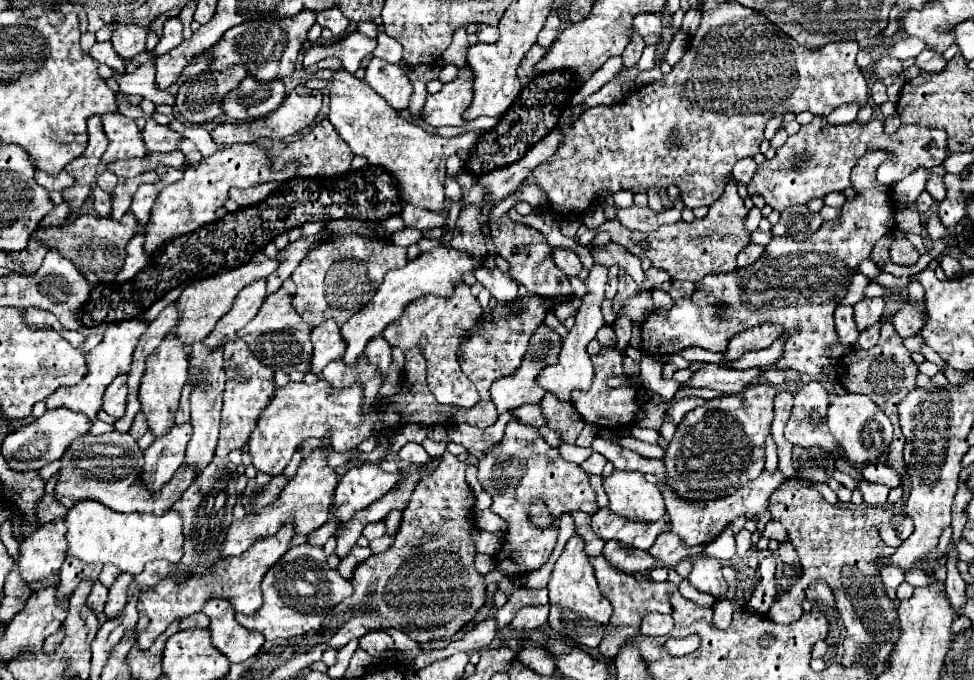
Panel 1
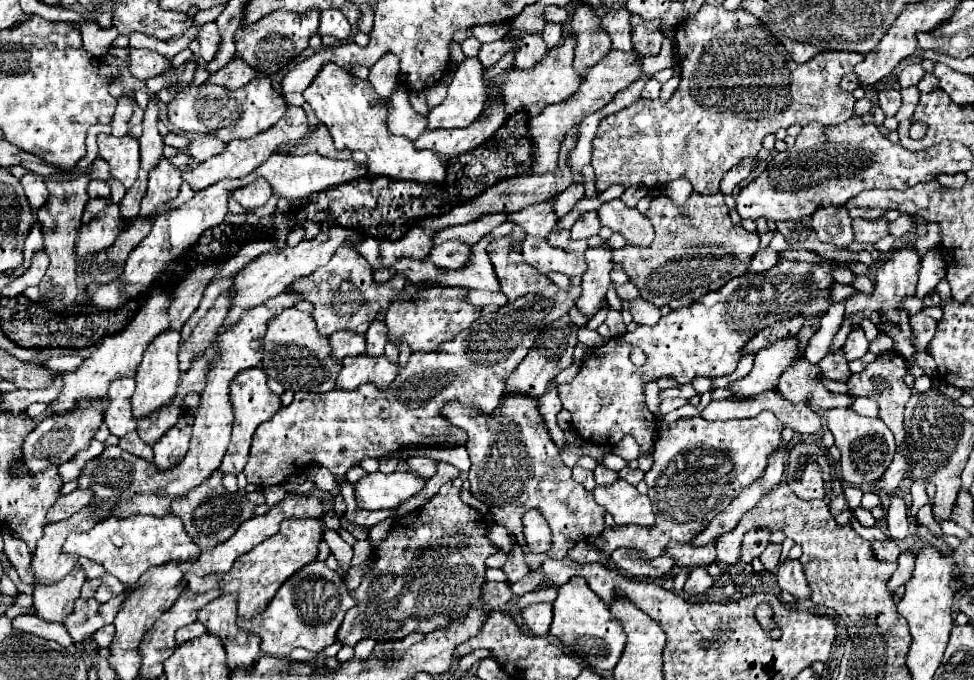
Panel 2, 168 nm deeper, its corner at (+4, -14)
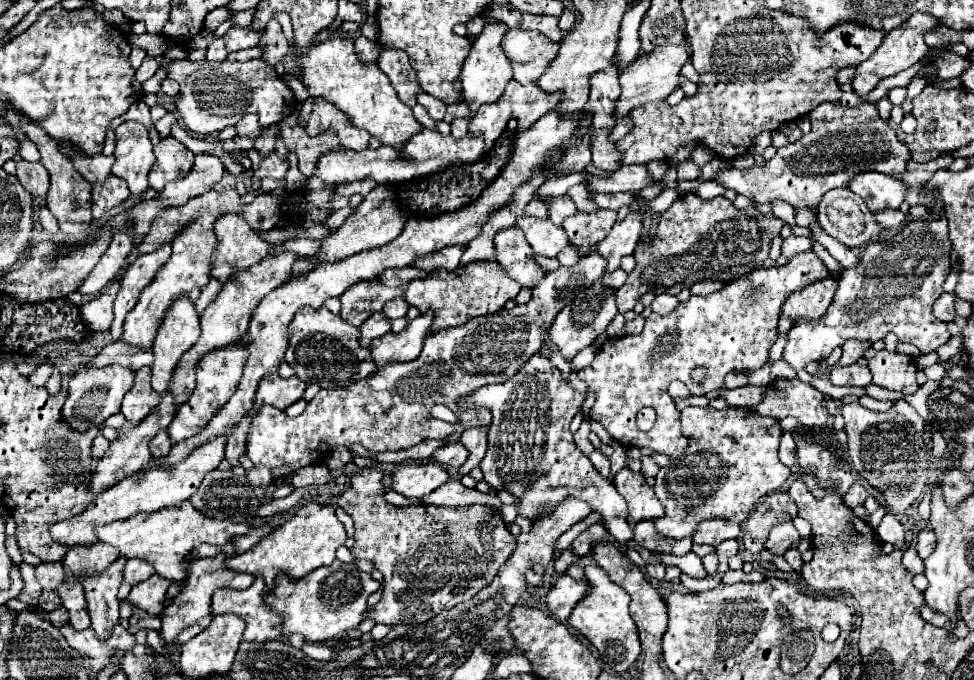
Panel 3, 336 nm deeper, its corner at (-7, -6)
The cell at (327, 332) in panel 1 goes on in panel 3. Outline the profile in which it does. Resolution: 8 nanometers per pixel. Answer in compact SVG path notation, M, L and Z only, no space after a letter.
M372 314L368 320L364 320L364 324L360 326L360 338L358 344L368 348L372 344L374 338L380 338L384 334L390 332L390 322L382 316L382 314Z

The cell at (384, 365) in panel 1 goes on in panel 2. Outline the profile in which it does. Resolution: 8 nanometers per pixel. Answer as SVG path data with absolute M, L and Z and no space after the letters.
M375 320L367 330L367 354L383 356L383 348L387 342L387 326L381 320Z

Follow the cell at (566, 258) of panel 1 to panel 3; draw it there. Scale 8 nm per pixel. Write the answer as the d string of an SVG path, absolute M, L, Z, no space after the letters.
M524 214L516 222L516 226L524 232L528 244L534 248L536 254L554 258L564 248L574 248L578 252L578 256L584 258L584 256L588 256L588 252L592 252L592 246L588 246L588 248L576 248L576 246L572 246L572 242L568 240L564 228L554 226L550 220L538 220L536 216Z

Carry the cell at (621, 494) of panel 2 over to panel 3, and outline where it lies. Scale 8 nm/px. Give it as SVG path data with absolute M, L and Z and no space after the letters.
M622 468L614 476L614 486L628 502L628 524L634 528L640 520L654 520L664 514L652 486L646 484L642 474L634 474L630 468Z

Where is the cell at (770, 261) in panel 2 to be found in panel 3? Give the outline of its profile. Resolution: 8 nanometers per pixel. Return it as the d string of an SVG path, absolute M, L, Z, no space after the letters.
M790 236L782 242L782 256L786 258L794 258L800 252L806 252L812 248L812 240L808 238L798 238L798 236Z

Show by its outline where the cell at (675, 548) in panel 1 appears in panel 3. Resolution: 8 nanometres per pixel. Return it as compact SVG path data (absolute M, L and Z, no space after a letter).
M708 520L708 522L700 522L698 532L694 532L692 540L696 544L712 544L712 546L716 546L716 542L720 544L722 540L738 538L738 536L740 536L740 528L736 524L726 524L722 520Z

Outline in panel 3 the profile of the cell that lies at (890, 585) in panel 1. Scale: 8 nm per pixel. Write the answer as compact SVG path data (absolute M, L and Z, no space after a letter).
M922 530L920 534L918 534L918 542L916 542L916 552L918 552L918 556L922 558L922 560L926 560L932 552L934 552L934 548L936 548L936 536L934 536L934 532L932 530Z

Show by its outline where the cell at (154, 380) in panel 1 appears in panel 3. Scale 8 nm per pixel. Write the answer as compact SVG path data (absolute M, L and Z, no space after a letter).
M180 298L172 304L172 308L168 310L162 326L158 328L156 340L154 340L154 364L152 364L152 390L156 394L164 394L168 390L168 382L172 378L172 372L176 368L176 364L180 362L180 356L184 352L188 352L188 348L192 348L194 340L200 336L200 322L198 322L198 314L192 306L192 302L188 302L186 298Z

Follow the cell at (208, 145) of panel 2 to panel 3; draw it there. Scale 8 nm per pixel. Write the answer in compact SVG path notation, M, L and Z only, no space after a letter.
M246 114L236 122L236 132L238 136L246 136L246 138L254 138L260 132L258 126L258 114Z

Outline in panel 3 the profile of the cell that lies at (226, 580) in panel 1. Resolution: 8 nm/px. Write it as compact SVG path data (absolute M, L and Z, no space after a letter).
M308 502L300 506L288 522L274 528L248 552L226 558L226 562L230 562L230 570L262 576L266 586L272 586L278 576L288 576L290 580L298 580L320 566L332 564L332 560L336 558L336 548L342 546L344 540L346 540L346 530L342 522L336 518L334 508L318 502Z

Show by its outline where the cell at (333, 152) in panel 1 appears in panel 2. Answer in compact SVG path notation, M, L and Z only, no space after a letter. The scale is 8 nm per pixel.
M321 122L309 132L309 136L307 136L305 140L309 140L309 142L307 142L309 148L301 148L301 150L317 152L317 154L321 154L321 156L329 156L329 158L337 158L337 160L347 160L347 158L351 158L351 150L337 150L337 148L335 148L329 130L327 130L325 124L321 124Z

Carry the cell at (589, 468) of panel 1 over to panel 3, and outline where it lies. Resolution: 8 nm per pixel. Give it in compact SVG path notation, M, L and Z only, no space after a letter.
M594 450L588 458L590 458L590 462L594 464L594 468L596 468L604 478L610 476L610 460L608 460L606 456L602 456L598 450Z

